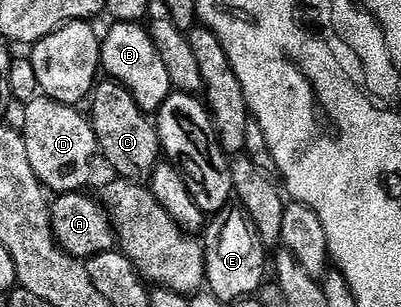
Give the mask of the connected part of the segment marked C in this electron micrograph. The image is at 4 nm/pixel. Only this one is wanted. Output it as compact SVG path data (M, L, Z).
M103 78L96 83L90 97L91 112L89 119L91 129L95 131L98 151L107 159L114 175L120 180L131 180L134 184L146 185L150 181L155 165L160 163L159 129L155 127L152 117L133 102L133 94L125 90L117 81Z

